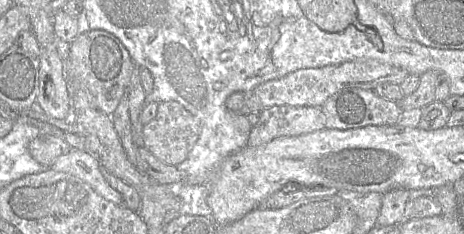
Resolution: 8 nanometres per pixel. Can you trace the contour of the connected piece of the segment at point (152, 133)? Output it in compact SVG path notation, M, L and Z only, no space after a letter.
M164 101L158 104L154 119L142 127L142 146L160 161L177 166L183 162L201 134L200 120L175 101Z

